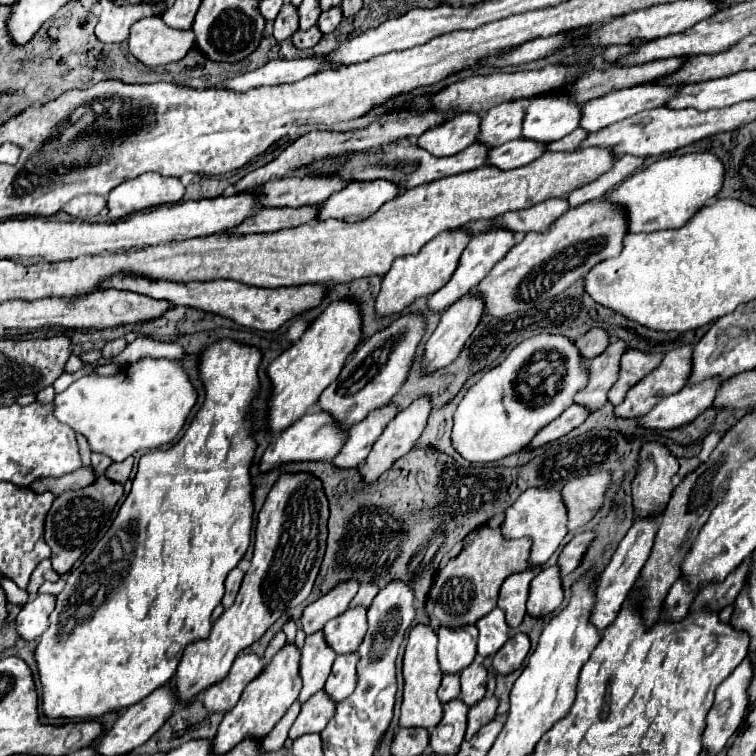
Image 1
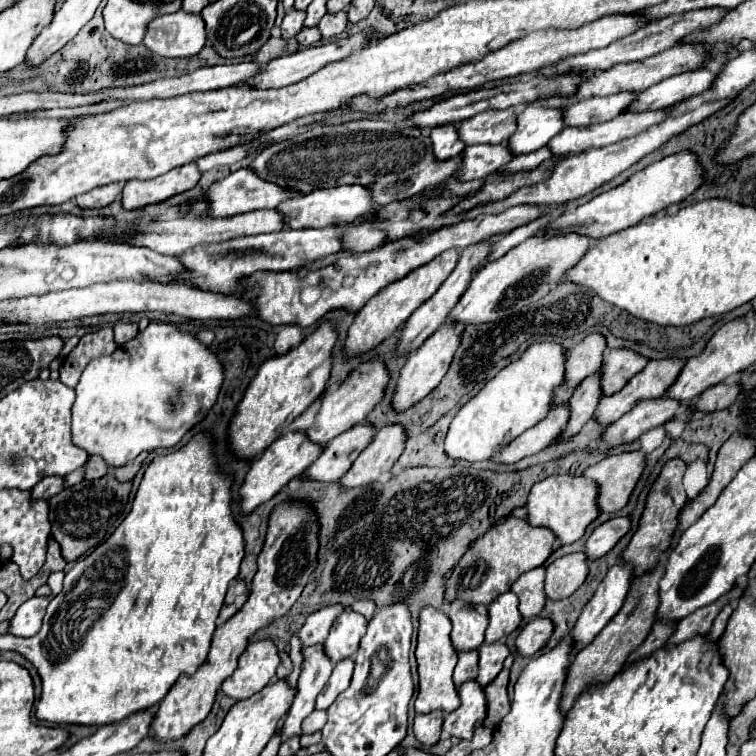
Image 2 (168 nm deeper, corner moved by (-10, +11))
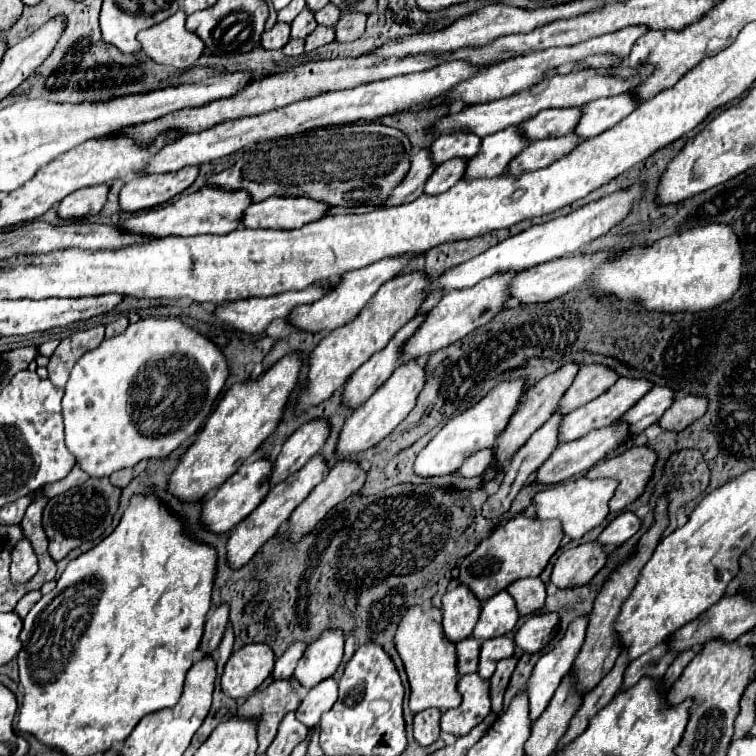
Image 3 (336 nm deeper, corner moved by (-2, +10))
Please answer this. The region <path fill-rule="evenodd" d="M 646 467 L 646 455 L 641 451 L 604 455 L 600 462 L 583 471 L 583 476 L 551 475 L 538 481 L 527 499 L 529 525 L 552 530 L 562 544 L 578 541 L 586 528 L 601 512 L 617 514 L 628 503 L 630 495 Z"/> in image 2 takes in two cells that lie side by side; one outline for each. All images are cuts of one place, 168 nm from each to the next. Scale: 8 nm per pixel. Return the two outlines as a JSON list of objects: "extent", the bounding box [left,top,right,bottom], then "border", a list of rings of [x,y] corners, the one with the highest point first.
[{"extent":[583,451,646,514],"border":[[[641,451],[604,455],[600,462],[583,471],[583,476],[599,485],[598,508],[617,514],[628,503],[630,495],[646,467],[646,455]]]},{"extent":[527,475,601,544],"border":[[[551,475],[538,481],[527,499],[527,521],[529,525],[552,530],[562,544],[578,541],[586,528],[601,514],[598,508],[599,485],[584,476]]]}]

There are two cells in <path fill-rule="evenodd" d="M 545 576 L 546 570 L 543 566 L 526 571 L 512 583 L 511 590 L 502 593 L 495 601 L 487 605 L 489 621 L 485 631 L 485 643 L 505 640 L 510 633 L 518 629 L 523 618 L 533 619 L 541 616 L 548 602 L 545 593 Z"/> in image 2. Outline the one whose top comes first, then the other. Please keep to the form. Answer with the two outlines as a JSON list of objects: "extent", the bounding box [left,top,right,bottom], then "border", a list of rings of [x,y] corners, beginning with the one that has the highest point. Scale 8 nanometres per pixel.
[{"extent":[511,566,548,619],"border":[[[540,566],[526,571],[512,583],[511,591],[519,599],[519,610],[524,619],[540,617],[548,602],[545,593],[545,576],[546,570]]]},{"extent":[485,590,523,643],"border":[[[509,590],[487,605],[489,621],[485,631],[485,643],[505,640],[523,620],[519,610],[519,599]]]}]

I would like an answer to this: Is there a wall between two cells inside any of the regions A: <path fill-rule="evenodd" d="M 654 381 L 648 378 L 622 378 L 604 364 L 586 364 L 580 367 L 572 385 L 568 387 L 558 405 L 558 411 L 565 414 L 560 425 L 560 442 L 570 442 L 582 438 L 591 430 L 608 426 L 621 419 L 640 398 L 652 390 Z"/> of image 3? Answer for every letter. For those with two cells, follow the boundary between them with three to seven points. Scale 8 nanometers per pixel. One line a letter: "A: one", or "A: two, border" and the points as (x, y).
A: two, border (621, 377), (601, 394), (565, 415)

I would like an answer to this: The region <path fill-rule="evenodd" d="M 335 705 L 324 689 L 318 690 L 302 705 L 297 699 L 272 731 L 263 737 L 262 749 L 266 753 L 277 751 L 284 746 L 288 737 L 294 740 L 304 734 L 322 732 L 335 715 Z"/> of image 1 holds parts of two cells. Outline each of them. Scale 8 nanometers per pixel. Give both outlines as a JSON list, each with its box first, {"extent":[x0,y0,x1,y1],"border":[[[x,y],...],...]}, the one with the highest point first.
[{"extent":[289,689,335,740],"border":[[[324,689],[318,690],[306,703],[302,703],[300,713],[289,730],[289,738],[294,740],[304,734],[322,732],[335,715],[335,705]]]},{"extent":[262,699,301,753],"border":[[[297,699],[290,705],[288,711],[280,718],[280,721],[274,725],[272,731],[267,734],[266,737],[263,737],[262,749],[265,750],[266,753],[280,750],[280,748],[284,746],[284,742],[286,742],[289,737],[289,730],[292,724],[294,724],[298,713],[300,713],[301,706]]]}]

